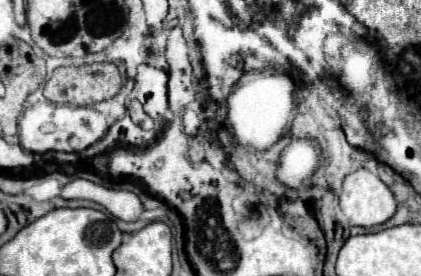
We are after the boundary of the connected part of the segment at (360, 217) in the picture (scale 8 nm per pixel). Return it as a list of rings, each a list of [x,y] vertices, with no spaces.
[[[365,168],[347,176],[339,204],[343,214],[363,228],[387,222],[397,210],[397,200],[389,186]]]

